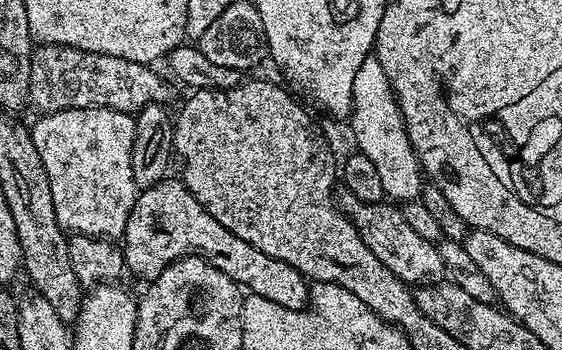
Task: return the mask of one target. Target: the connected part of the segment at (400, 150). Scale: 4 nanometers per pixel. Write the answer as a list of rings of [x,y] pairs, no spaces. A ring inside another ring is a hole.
[[[375,54],[368,55],[366,61],[362,61],[358,74],[354,76],[351,123],[352,135],[356,138],[355,150],[370,157],[382,180],[385,196],[392,201],[419,200],[424,190],[426,175],[408,136],[410,127],[406,122],[405,112],[398,105],[396,94],[390,85],[390,77],[386,77],[386,69],[382,69]]]

